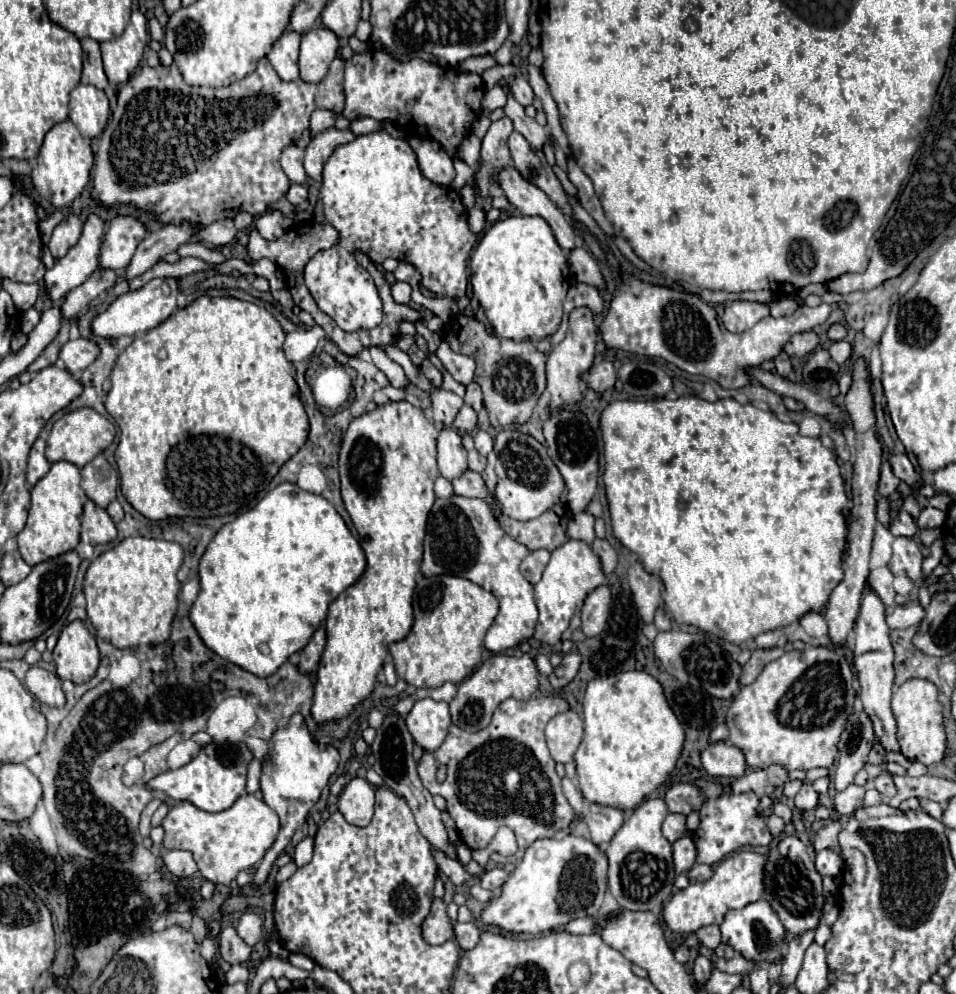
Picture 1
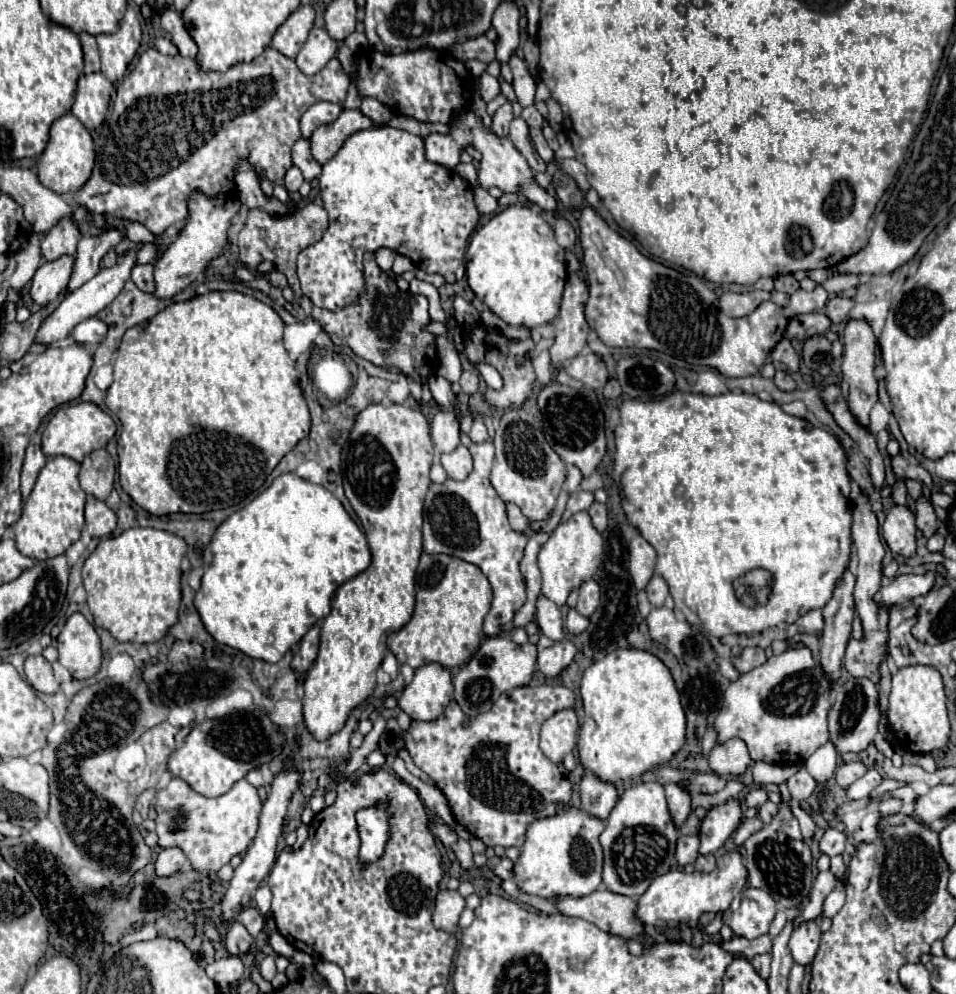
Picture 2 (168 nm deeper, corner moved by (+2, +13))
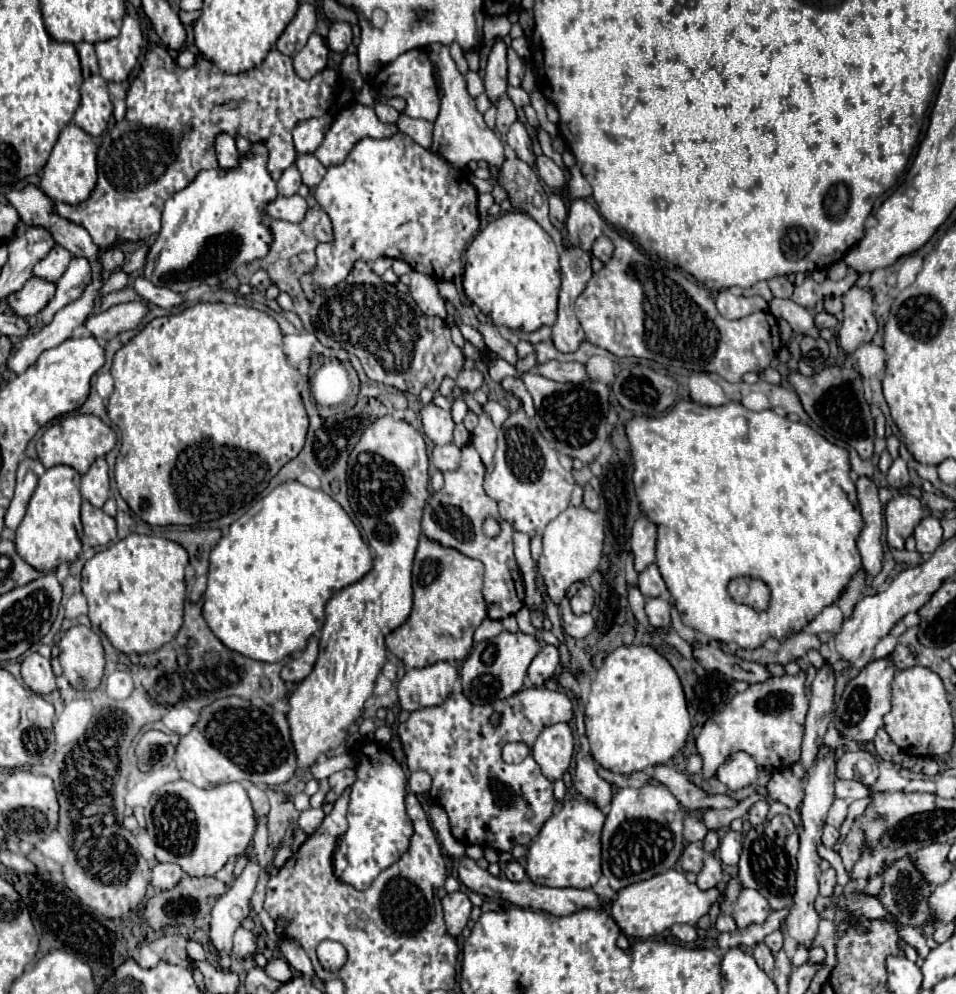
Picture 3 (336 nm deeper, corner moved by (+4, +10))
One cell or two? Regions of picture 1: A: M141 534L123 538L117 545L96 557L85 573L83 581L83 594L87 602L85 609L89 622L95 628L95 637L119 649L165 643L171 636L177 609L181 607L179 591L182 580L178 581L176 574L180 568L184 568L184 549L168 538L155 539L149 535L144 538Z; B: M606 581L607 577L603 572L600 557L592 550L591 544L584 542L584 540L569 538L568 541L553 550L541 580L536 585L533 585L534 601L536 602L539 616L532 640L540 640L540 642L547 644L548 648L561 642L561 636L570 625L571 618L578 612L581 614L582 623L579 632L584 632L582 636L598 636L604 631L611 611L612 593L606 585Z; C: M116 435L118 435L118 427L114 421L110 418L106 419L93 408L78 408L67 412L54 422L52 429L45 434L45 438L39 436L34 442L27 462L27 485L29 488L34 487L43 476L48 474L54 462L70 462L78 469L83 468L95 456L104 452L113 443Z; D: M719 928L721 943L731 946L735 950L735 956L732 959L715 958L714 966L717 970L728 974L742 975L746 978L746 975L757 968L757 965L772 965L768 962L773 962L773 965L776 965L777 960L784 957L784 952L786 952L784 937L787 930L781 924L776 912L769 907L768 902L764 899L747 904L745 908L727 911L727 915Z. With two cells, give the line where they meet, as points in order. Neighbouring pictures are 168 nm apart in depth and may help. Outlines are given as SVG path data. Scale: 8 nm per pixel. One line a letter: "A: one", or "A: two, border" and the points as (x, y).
A: one
B: two, border (605, 584), (595, 587), (583, 599), (580, 611)
C: two, border (45, 437), (44, 454), (45, 459), (50, 465)
D: two, border (735, 953), (738, 952), (753, 960), (756, 965)

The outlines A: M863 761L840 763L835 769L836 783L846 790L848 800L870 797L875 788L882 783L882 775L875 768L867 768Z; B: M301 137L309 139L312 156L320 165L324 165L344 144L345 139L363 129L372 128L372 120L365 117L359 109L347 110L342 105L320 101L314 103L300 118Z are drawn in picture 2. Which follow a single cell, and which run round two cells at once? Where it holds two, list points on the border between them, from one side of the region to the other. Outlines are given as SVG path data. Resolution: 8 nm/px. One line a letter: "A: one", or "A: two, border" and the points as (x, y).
A: two, border (868, 768), (857, 779), (846, 790)
B: two, border (343, 109), (333, 120), (321, 124), (309, 136), (309, 140)

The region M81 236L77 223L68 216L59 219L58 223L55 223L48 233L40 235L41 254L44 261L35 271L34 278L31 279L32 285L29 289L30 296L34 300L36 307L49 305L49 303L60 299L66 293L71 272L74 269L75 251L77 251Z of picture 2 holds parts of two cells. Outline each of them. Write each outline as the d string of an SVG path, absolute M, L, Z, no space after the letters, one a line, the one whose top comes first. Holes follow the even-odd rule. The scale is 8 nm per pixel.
M71 217L59 219L48 233L40 235L43 260L54 261L61 255L75 255L81 236L77 223Z
M61 255L54 261L43 261L31 279L29 293L36 307L49 305L66 293L71 272L74 269L75 255Z

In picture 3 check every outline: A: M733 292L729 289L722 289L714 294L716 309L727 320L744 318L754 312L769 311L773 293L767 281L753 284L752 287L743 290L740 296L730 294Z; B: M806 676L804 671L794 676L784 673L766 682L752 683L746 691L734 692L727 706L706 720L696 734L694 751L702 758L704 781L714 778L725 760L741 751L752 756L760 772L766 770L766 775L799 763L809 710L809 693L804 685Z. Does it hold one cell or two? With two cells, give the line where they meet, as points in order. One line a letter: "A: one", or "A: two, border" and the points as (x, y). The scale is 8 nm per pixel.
A: two, border (743, 293), (747, 296), (758, 294), (769, 302)
B: one

